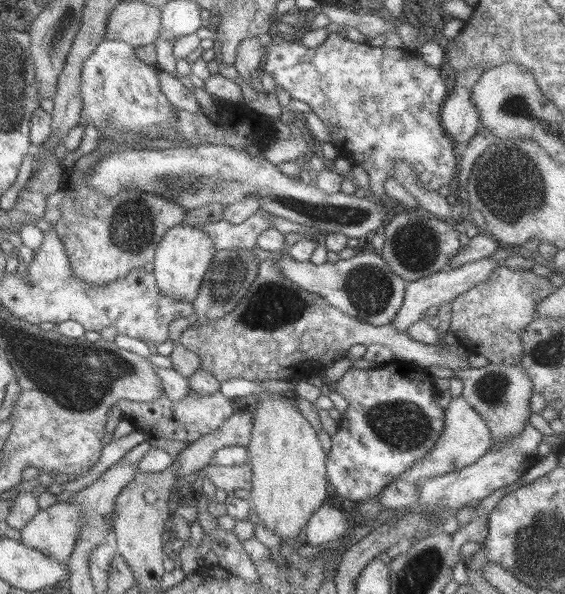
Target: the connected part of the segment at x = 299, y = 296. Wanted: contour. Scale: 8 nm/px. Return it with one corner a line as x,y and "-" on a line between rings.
268,258
258,263
256,277
252,280
245,295
228,314
224,314
222,318
216,318
214,321
209,320
206,325
187,327
180,334
178,344
185,350
196,354
199,359
199,367
206,370
208,374
212,374
218,383
232,378
258,382
286,378
289,382
296,383
298,380
306,380
311,374
321,375
325,365
334,362
340,352
347,352
352,346
358,344
364,347
380,344
380,346
390,349
393,360
408,364
416,363
424,370
427,367
438,367
454,372
470,368
467,358
456,356
451,348
435,348
432,345
416,342
405,331
399,332
393,324
371,326
344,314
341,310
330,306
320,296
310,294
310,292
298,288
296,284
288,282
286,278
282,278
274,260

